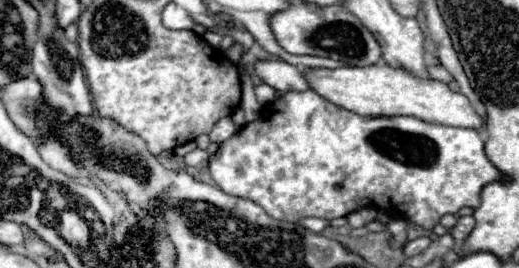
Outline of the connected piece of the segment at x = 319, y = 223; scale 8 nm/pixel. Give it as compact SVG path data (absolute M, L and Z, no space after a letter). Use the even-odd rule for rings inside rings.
M303 218L303 220L299 220L297 224L301 224L303 228L307 228L307 230L311 230L311 232L321 232L323 228L327 228L327 220L321 220L321 218Z

